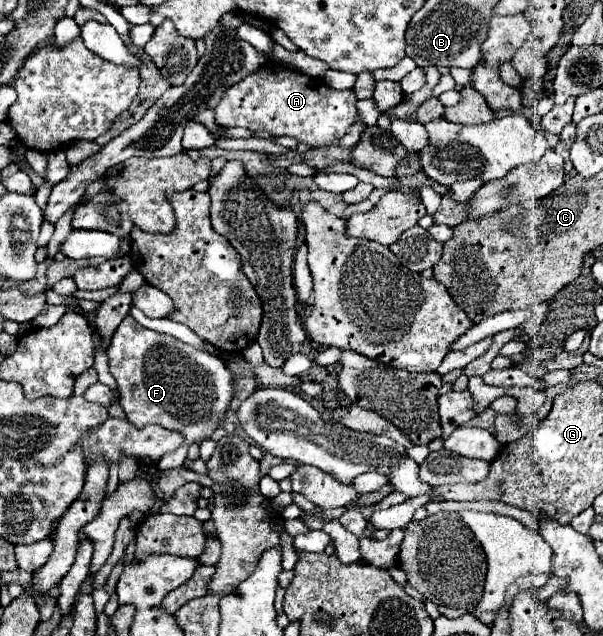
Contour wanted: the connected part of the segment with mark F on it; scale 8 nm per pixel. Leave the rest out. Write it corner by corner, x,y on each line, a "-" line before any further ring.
131,315
113,333
107,355
109,371
119,385
119,403
127,419
135,427
157,424
185,437
183,445
175,453
165,455
157,467
181,467
189,445
209,439
225,419
233,399
233,371
217,355
189,347
171,335
145,329

